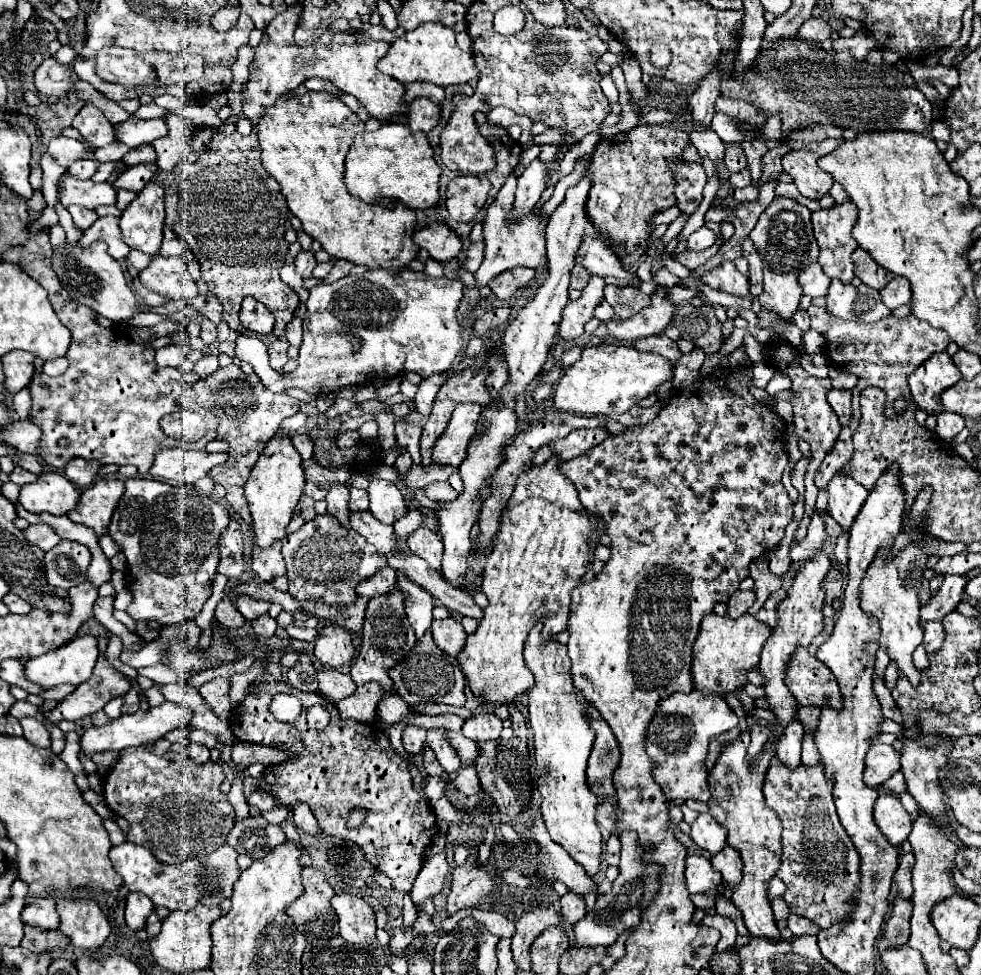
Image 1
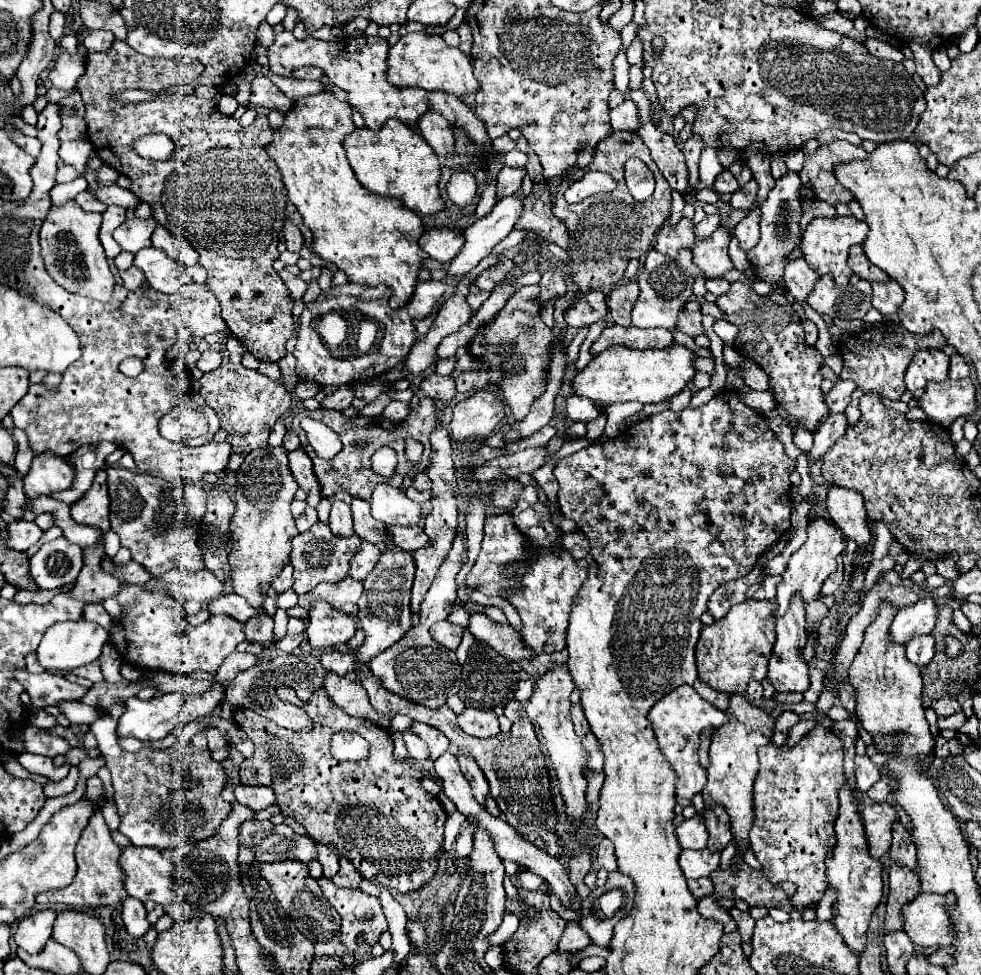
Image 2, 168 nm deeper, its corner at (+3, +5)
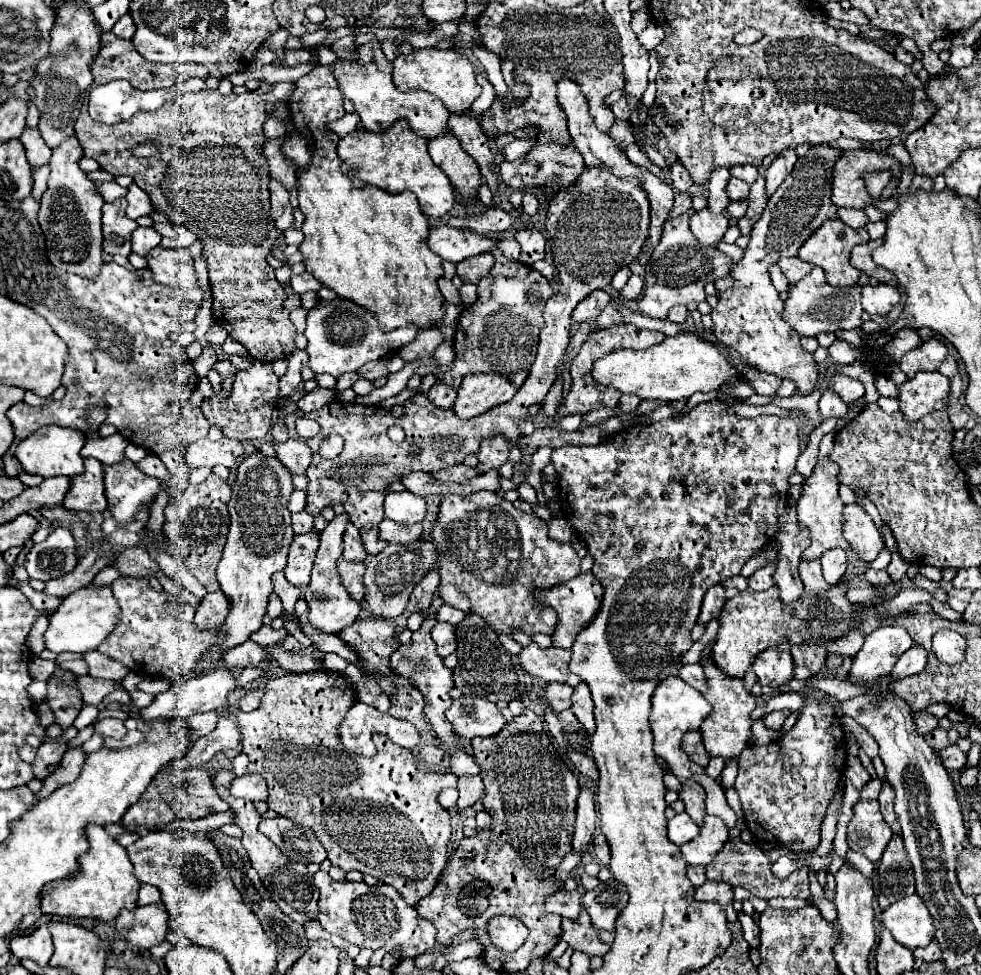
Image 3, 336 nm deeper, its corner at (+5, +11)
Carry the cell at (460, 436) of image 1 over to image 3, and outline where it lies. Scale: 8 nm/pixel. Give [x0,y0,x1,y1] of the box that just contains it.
[454,374,518,420]

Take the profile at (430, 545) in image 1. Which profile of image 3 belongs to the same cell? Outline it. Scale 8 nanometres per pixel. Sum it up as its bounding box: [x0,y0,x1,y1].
[378,518,422,544]

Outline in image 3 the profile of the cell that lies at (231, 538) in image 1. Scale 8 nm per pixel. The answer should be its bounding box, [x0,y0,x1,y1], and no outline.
[166,474,230,592]

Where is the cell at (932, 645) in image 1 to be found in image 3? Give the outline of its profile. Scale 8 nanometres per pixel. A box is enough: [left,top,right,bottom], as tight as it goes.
[892,644,928,678]

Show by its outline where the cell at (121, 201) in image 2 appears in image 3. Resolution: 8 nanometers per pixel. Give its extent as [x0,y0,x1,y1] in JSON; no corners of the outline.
[126,184,152,220]

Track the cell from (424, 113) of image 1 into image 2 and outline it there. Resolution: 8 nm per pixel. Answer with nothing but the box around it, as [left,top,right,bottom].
[418,110,454,156]

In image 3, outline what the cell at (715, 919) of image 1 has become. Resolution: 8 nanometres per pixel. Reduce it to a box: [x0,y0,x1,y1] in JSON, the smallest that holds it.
[694,880,738,922]

